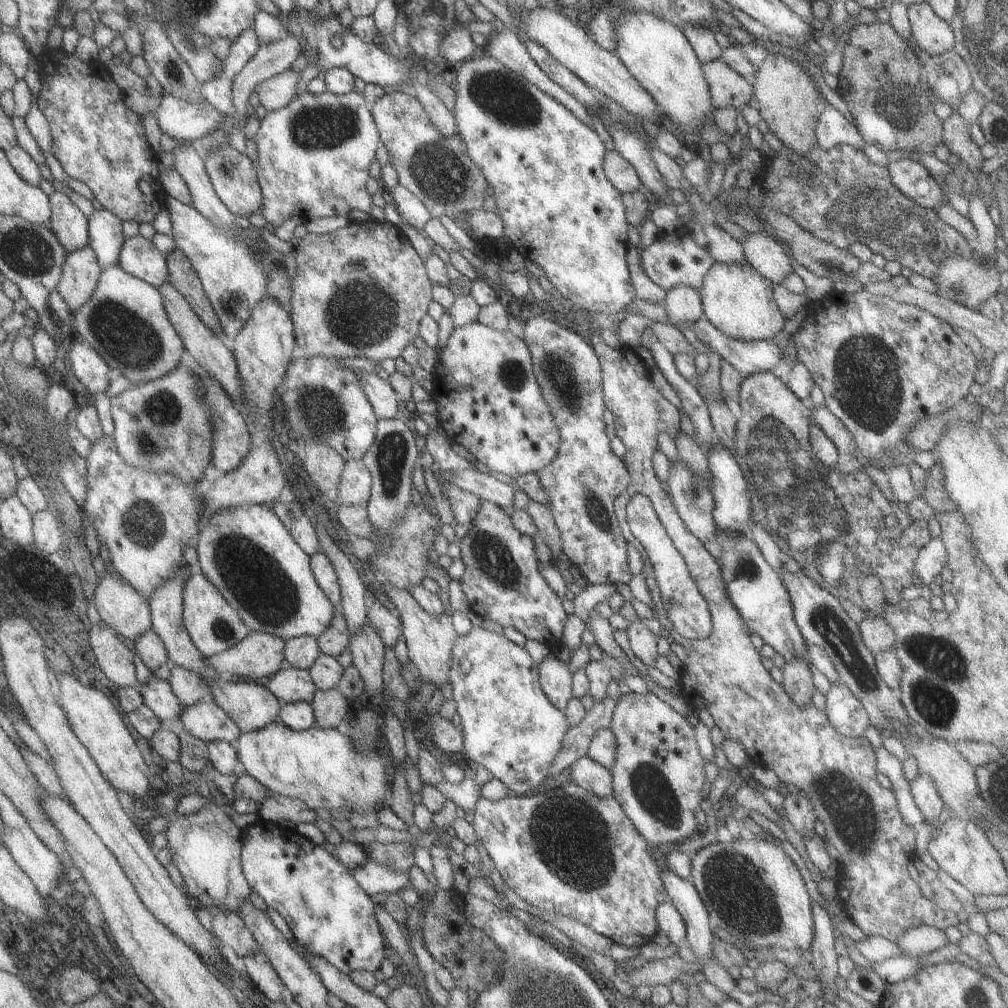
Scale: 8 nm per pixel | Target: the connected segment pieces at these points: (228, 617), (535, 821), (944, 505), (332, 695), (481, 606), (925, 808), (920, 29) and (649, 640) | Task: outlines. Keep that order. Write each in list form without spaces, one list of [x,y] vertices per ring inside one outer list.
[[[193,570],[190,578],[184,581],[183,625],[196,648],[205,656],[220,654],[236,646],[251,631],[246,626],[236,609],[220,594],[220,591],[202,573]]]
[[[571,782],[565,786],[560,785],[560,788],[556,788],[552,792],[542,792],[542,794],[534,794],[534,796],[510,793],[497,801],[489,801],[480,797],[472,813],[473,822],[471,822],[471,825],[474,827],[478,844],[482,844],[486,848],[486,852],[493,860],[493,866],[500,872],[501,879],[506,883],[506,886],[514,890],[522,900],[526,900],[540,910],[547,910],[551,914],[562,914],[562,916],[568,916],[568,918],[582,922],[586,926],[590,926],[594,932],[603,934],[613,940],[614,943],[622,944],[622,946],[640,948],[654,940],[654,936],[659,930],[655,919],[656,907],[662,901],[668,901],[669,898],[664,885],[661,884],[657,862],[649,852],[650,844],[640,836],[628,815],[624,814],[620,803],[612,795],[599,797]]]
[[[935,463],[927,470],[925,489],[922,496],[934,512],[958,510],[957,504],[950,498],[945,489],[945,476],[942,465]]]
[[[336,687],[325,691],[316,689],[310,703],[318,727],[336,729],[351,714],[350,700]]]
[[[482,501],[477,508],[476,516],[468,525],[468,532],[458,542],[461,548],[461,561],[465,564],[460,586],[470,604],[470,608],[484,619],[494,620],[502,627],[512,626],[528,640],[537,640],[547,646],[560,644],[563,628],[569,613],[568,604],[558,596],[555,590],[540,574],[536,559],[533,537],[522,534],[512,522],[510,515],[496,504]]]
[[[918,774],[916,780],[910,783],[909,787],[915,805],[920,809],[924,821],[937,822],[942,810],[944,810],[944,804],[933,779]]]
[[[928,2],[907,6],[907,17],[918,48],[931,55],[956,48],[952,27],[932,10]]]
[[[640,618],[630,622],[625,632],[636,658],[639,658],[646,666],[654,667],[659,657],[654,633],[642,623]]]

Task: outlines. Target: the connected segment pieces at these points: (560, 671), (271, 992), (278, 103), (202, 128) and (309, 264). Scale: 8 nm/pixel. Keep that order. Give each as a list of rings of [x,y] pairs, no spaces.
[[[549,654],[538,665],[538,670],[541,689],[556,708],[564,710],[573,697],[573,672],[567,662]]]
[[[263,952],[254,953],[244,957],[245,978],[262,994],[274,1002],[282,1000],[282,984],[274,967],[268,962],[268,957]]]
[[[286,69],[284,72],[270,77],[269,79],[259,82],[255,86],[255,91],[261,100],[262,106],[267,111],[275,111],[284,108],[296,95],[296,89],[300,87],[299,73],[292,72],[290,69]]]
[[[164,94],[152,112],[160,130],[177,141],[194,141],[216,130],[225,115],[212,105],[195,105]]]
[[[364,216],[352,217],[347,227],[339,228],[334,232],[315,235],[314,233],[306,233],[301,238],[297,247],[294,248],[295,261],[298,268],[296,276],[293,278],[293,291],[291,294],[291,313],[290,318],[293,322],[293,331],[295,336],[295,346],[297,353],[306,357],[325,356],[328,358],[346,358],[360,356],[374,360],[376,363],[386,360],[386,358],[396,359],[401,356],[405,346],[412,343],[414,338],[419,336],[419,324],[422,317],[427,314],[430,302],[433,301],[431,288],[433,283],[427,275],[425,262],[423,258],[416,252],[416,249],[410,244],[406,235],[402,231],[388,223],[386,220],[370,220]]]

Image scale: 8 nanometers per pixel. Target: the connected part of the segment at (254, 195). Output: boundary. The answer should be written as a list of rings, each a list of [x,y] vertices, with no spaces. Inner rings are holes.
[[[221,143],[220,147],[213,147],[203,160],[206,172],[219,199],[235,215],[250,216],[258,213],[263,194],[257,181],[257,169],[252,165],[246,154],[237,151],[231,144]]]

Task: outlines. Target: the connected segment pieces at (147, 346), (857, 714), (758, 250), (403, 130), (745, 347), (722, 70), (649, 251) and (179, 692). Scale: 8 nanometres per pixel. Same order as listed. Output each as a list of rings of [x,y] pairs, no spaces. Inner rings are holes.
[[[117,264],[101,269],[94,294],[72,315],[72,324],[84,342],[96,350],[111,369],[120,369],[136,385],[169,373],[184,354],[185,346],[168,320],[160,291],[124,272]]]
[[[832,683],[826,697],[826,713],[830,726],[838,734],[864,736],[871,722],[854,693],[843,683]]]
[[[760,232],[748,233],[748,238],[740,244],[742,245],[746,262],[774,286],[780,284],[788,274],[794,272],[792,262],[786,251],[784,251],[783,246],[768,235]]]
[[[388,91],[376,99],[370,106],[374,124],[383,145],[390,156],[390,164],[397,172],[398,185],[404,186],[422,200],[433,218],[440,216],[463,217],[464,213],[482,209],[484,197],[488,193],[489,186],[483,177],[482,171],[471,158],[468,158],[465,142],[456,132],[452,136],[444,137],[428,118],[423,104],[416,98],[400,91]]]
[[[704,318],[681,324],[679,329],[683,337],[698,353],[716,353],[720,358],[734,365],[734,368],[739,370],[743,378],[760,371],[770,371],[773,369],[780,371],[784,367],[781,350],[771,340],[745,341],[735,339],[720,332],[710,321]]]
[[[716,59],[701,65],[709,86],[711,103],[718,107],[736,107],[741,110],[753,101],[752,82],[740,76],[725,62]]]
[[[675,232],[656,239],[650,246],[640,247],[639,253],[639,261],[646,276],[666,292],[676,285],[688,285],[699,291],[704,275],[715,263],[713,256],[698,246],[691,236],[677,236]]]
[[[175,665],[171,669],[167,681],[170,683],[175,697],[184,707],[194,705],[198,701],[210,700],[207,679],[194,671]]]

